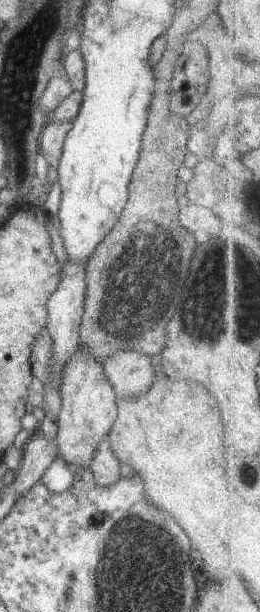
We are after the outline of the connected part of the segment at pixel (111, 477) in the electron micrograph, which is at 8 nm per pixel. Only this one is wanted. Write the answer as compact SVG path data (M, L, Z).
M108 435L104 436L96 446L90 470L98 486L112 486L122 477L120 461L112 452Z

